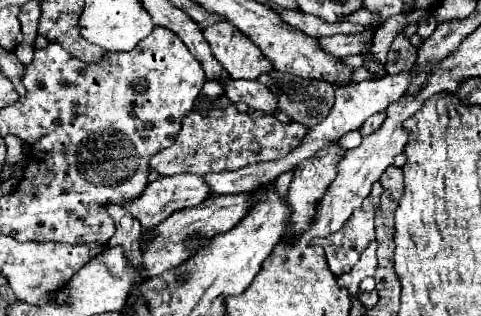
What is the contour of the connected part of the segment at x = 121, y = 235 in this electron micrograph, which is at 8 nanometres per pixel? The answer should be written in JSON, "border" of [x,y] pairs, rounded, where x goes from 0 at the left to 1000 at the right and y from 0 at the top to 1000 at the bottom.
{"border":[[[233,646],[233,652],[220,652],[225,677],[237,690],[241,703],[241,734],[237,747],[229,753],[229,778],[254,778],[258,785],[258,804],[266,816],[266,829],[274,829],[274,842],[283,842],[291,854],[295,842],[295,804],[291,804],[291,741],[295,741],[295,715],[287,709],[287,696],[266,677],[266,665]]]}

